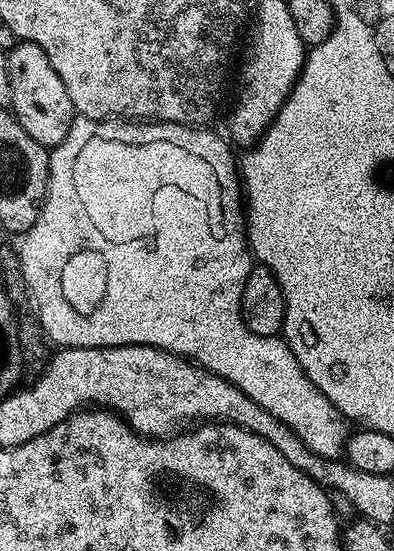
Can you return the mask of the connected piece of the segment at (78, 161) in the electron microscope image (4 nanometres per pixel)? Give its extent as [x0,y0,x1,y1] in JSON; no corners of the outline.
[16,116,352,461]

